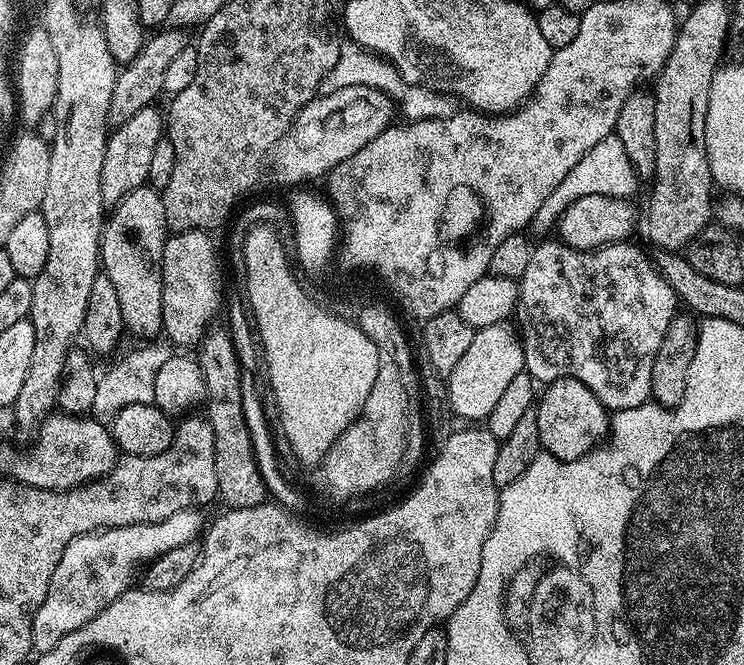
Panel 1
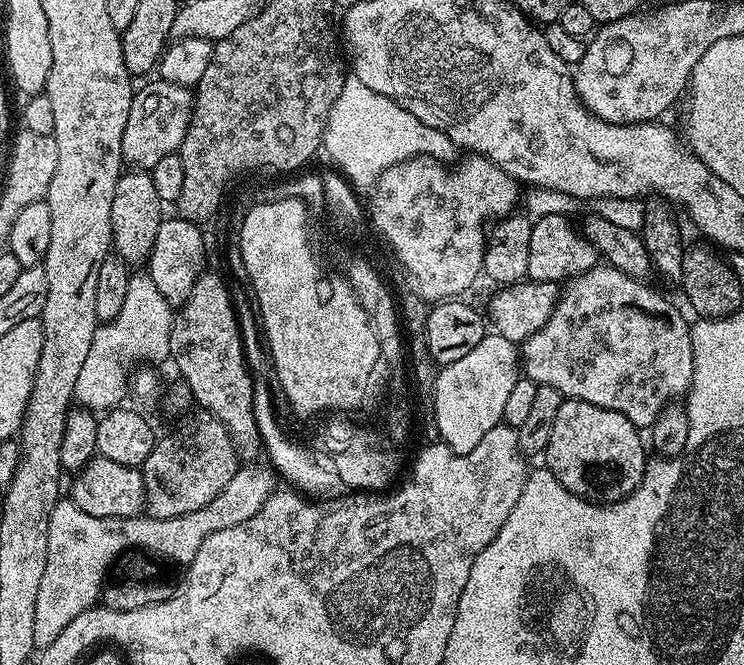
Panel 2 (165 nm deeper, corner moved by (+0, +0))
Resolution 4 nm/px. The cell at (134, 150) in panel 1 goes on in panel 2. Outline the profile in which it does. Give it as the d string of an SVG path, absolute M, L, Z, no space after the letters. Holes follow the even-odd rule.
M159 78L152 79L147 81L149 84L145 88L135 89L130 118L126 118L126 131L122 133L122 161L136 170L150 170L158 158L179 153L192 121L193 89Z

